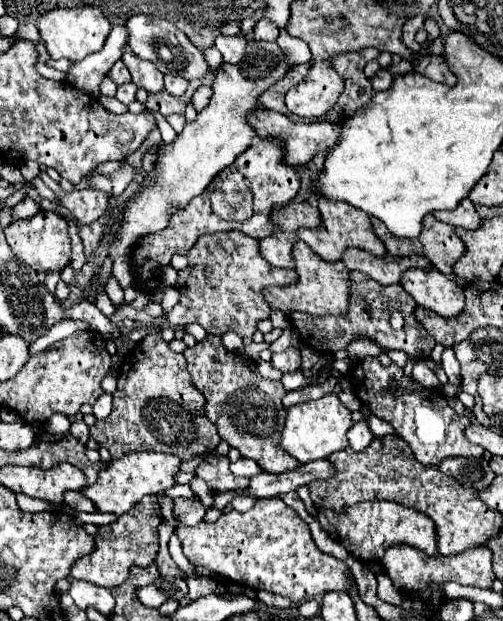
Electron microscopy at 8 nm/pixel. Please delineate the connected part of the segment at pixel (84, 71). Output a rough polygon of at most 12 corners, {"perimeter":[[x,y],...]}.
{"perimeter":[[115,26],[105,46],[75,62],[67,82],[99,96],[107,70],[121,60],[127,28]]}

